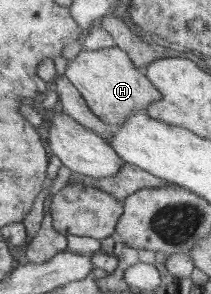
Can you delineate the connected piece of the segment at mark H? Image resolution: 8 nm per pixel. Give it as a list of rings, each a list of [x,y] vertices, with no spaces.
[[[116,46],[95,51],[80,51],[78,57],[68,62],[64,75],[81,92],[98,118],[118,128],[124,125],[130,116],[146,112],[150,104],[162,99],[162,92],[146,74],[138,72],[128,54]]]

